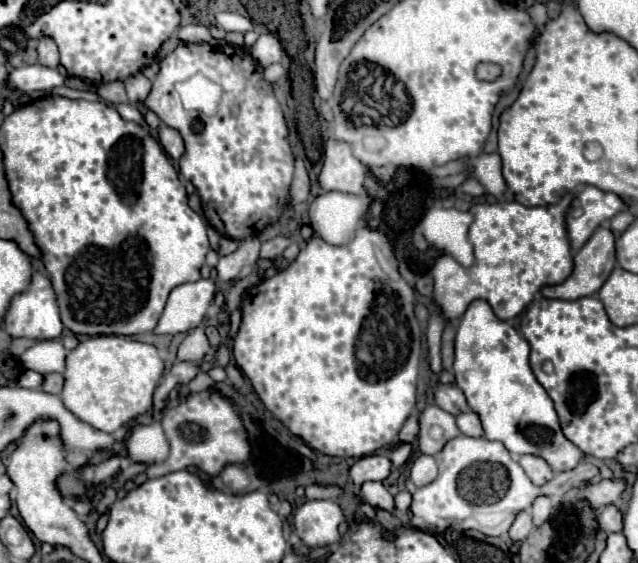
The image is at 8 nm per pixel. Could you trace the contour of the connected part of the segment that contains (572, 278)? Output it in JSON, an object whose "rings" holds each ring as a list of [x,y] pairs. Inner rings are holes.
{"rings":[[[598,228],[590,236],[590,240],[574,254],[572,274],[562,284],[544,286],[540,290],[540,294],[546,296],[546,298],[562,298],[562,300],[578,300],[578,298],[584,298],[584,296],[592,296],[600,290],[604,280],[610,276],[614,262],[616,262],[616,258],[614,258],[614,234],[608,228]]]}

